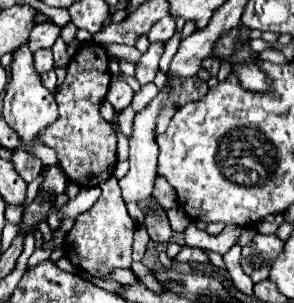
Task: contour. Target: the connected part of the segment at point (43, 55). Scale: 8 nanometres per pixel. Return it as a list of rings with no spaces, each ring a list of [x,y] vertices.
[[[40,49],[34,53],[34,67],[38,73],[46,73],[50,69],[54,69],[54,57],[52,57],[52,49]]]

